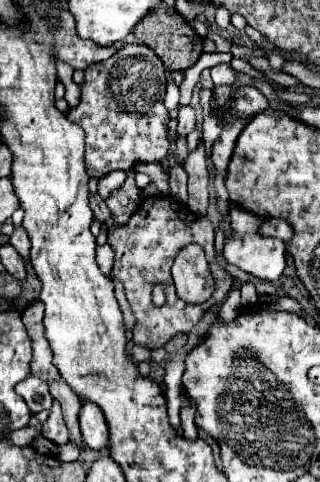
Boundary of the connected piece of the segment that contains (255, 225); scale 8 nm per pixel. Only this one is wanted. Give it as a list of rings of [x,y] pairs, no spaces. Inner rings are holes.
[[[232,205],[230,207],[230,235],[224,241],[224,257],[228,259],[228,263],[236,265],[238,269],[244,269],[258,279],[272,281],[276,285],[278,297],[284,297],[280,277],[286,269],[286,243],[282,239],[260,235],[262,223],[264,219],[258,217],[256,213],[250,213],[238,205]]]

